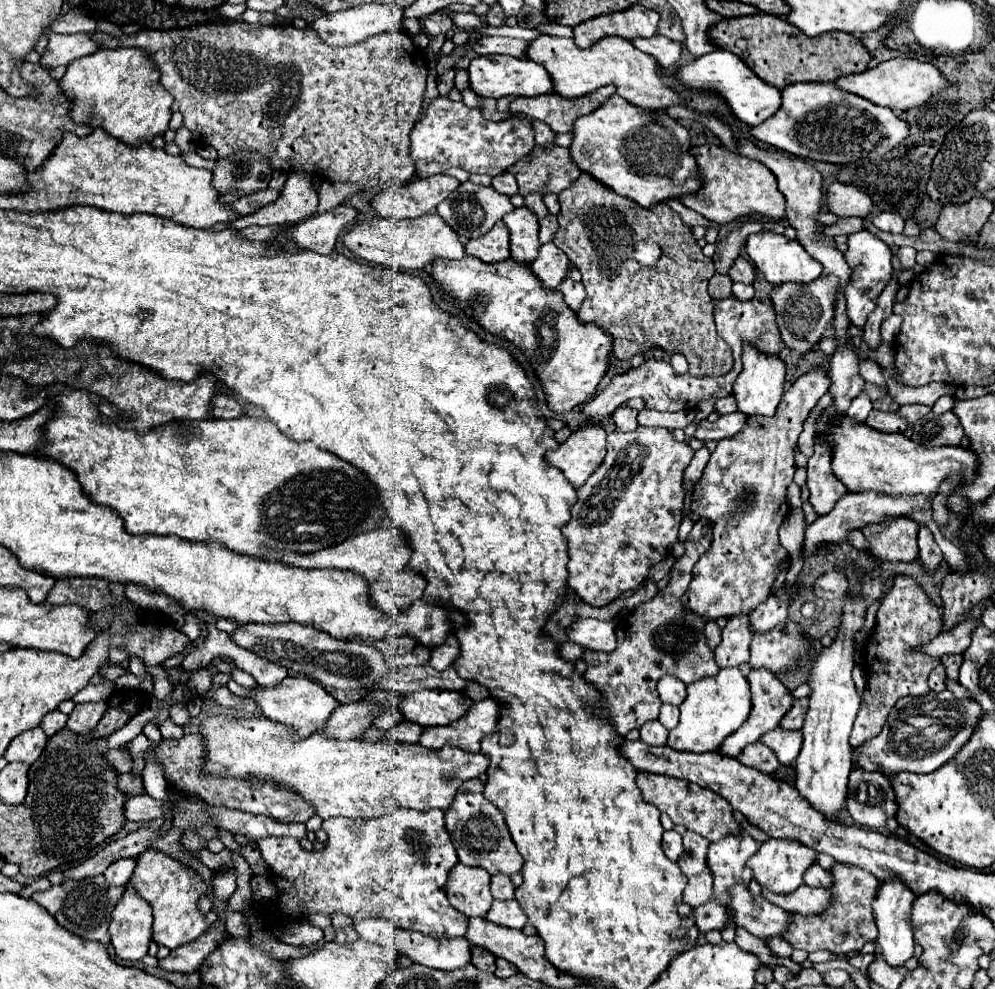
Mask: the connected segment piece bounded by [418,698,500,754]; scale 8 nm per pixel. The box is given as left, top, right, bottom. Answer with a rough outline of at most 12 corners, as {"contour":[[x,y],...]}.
{"contour":[[492,698],[468,708],[464,718],[424,728],[422,748],[458,746],[480,752],[494,732],[498,704]]}

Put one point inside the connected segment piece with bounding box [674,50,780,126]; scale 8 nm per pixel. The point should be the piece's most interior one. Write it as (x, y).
(750, 100)

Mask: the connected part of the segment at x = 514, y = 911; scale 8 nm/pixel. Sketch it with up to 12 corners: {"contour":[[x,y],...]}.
{"contour":[[494,900],[484,918],[518,930],[528,922],[516,900]]}

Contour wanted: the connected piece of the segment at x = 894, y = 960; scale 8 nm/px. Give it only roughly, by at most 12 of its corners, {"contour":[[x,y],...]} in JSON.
{"contour":[[884,880],[872,900],[884,960],[902,966],[914,952],[914,892]]}

